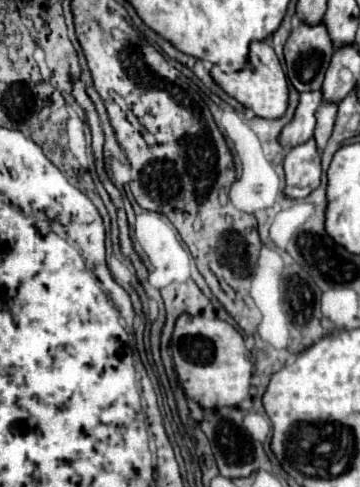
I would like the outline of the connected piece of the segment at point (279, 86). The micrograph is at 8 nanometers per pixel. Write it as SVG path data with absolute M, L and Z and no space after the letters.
M269 41L251 43L251 59L247 61L247 67L243 67L243 71L223 73L217 65L213 65L211 67L211 77L227 95L237 99L241 105L253 109L257 117L279 119L287 109L289 83L287 83L287 77L285 77L285 73L281 69L281 63L279 63L279 59L277 59Z

